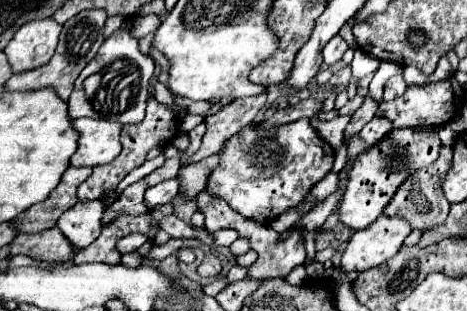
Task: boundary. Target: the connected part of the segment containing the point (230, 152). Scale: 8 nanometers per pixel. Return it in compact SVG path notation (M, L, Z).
M297 119L293 123L269 131L269 135L267 129L263 131L257 127L245 127L239 135L233 135L225 143L221 165L211 173L207 191L223 197L235 211L239 211L247 219L265 221L275 219L277 215L285 213L291 207L297 207L305 199L309 189L331 171L331 167L333 167L333 149L317 135L317 131L309 125L309 119Z

